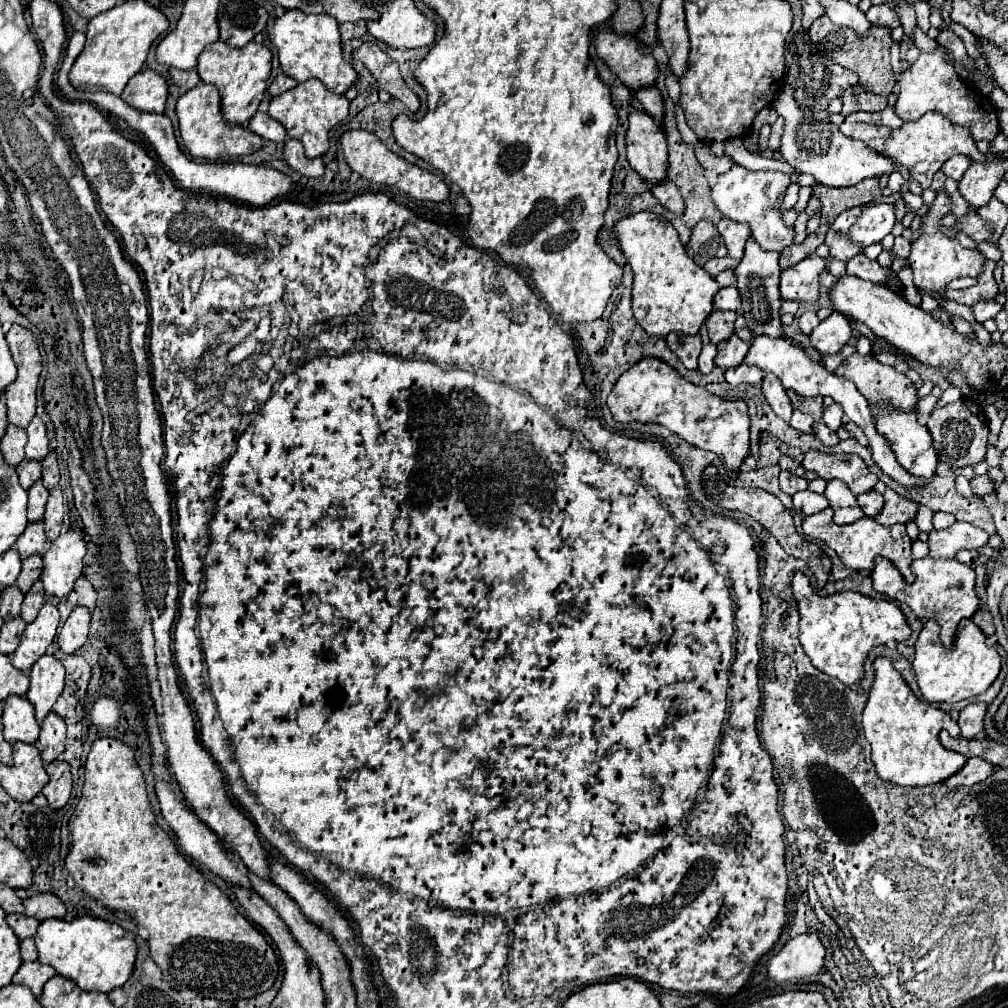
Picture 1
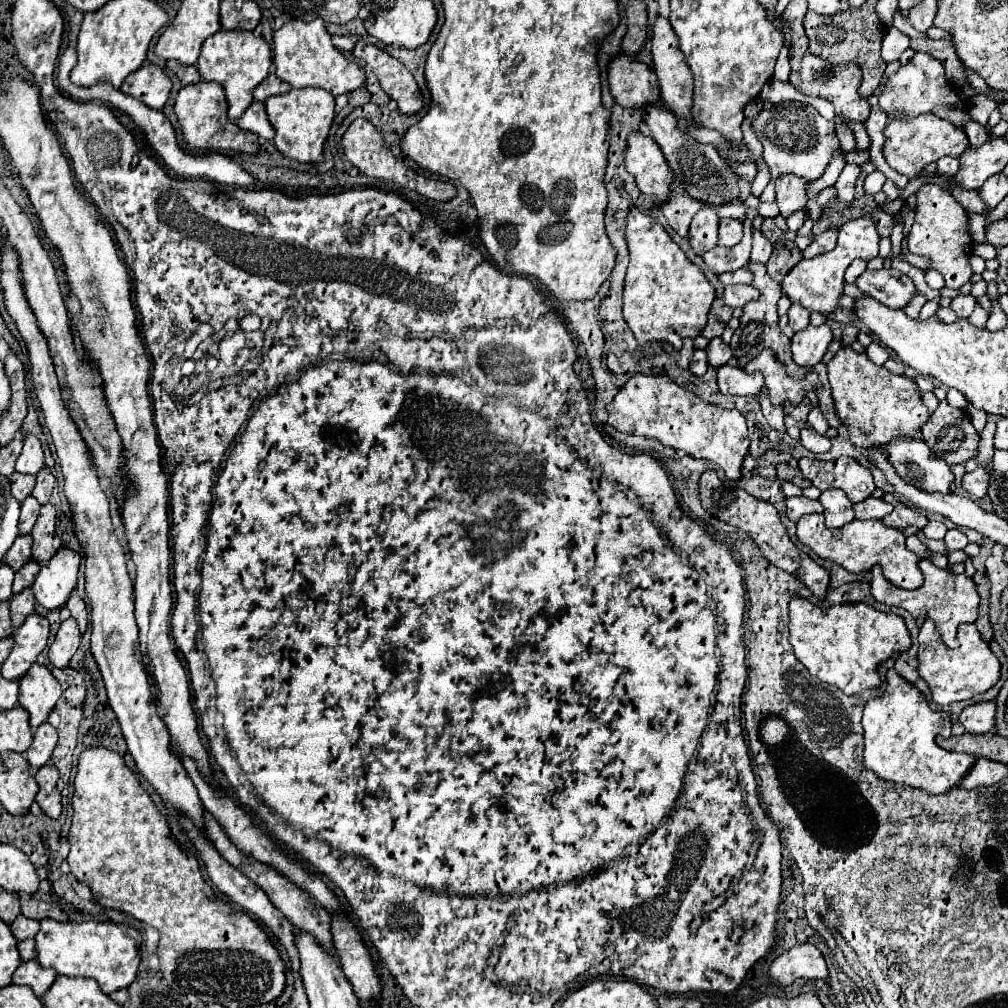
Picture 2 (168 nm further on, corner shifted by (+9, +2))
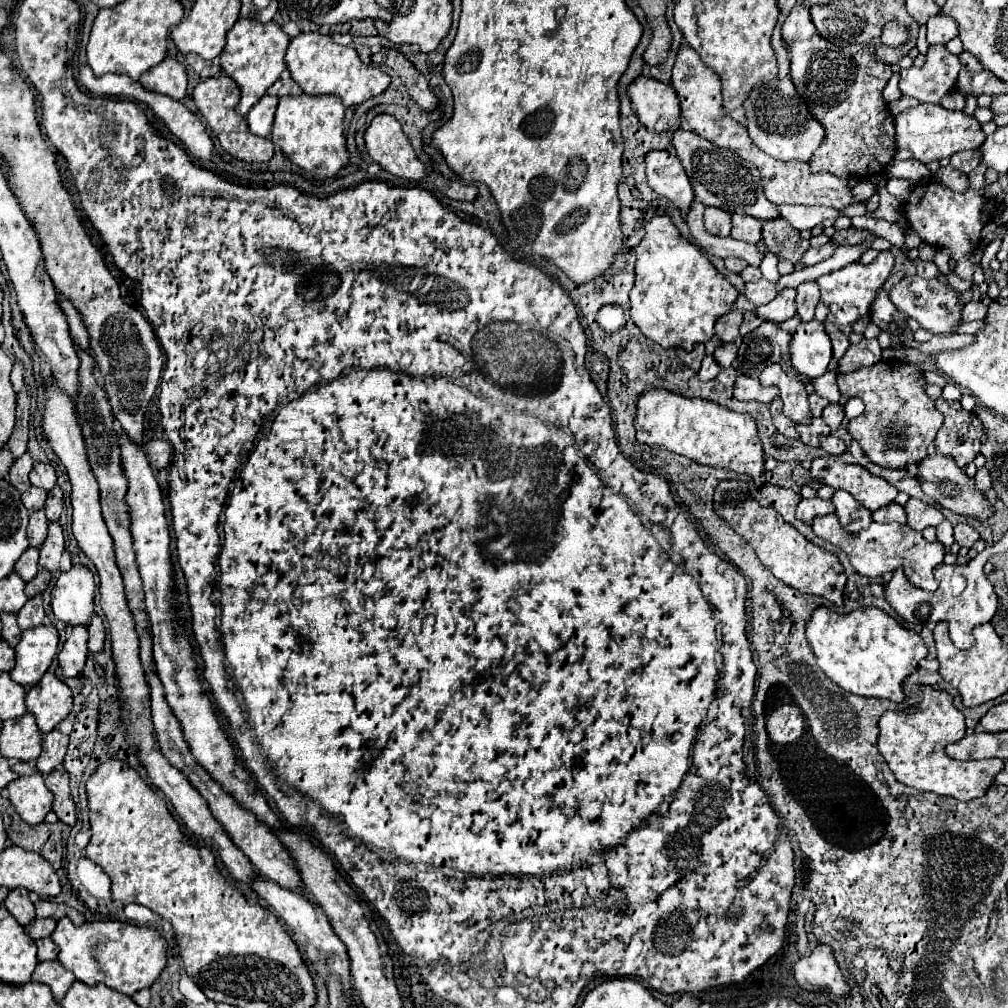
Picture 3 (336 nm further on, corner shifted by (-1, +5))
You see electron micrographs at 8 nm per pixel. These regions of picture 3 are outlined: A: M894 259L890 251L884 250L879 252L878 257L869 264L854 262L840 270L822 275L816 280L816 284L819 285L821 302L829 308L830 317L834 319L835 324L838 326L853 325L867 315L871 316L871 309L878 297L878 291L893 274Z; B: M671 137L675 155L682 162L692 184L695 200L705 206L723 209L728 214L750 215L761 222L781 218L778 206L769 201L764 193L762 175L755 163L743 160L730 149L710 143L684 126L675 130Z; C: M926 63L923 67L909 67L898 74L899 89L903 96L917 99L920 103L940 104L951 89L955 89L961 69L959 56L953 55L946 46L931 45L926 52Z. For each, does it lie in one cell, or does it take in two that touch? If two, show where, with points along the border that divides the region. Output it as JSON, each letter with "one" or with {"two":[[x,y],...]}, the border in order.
{"A":"one","B":"one","C":"one"}

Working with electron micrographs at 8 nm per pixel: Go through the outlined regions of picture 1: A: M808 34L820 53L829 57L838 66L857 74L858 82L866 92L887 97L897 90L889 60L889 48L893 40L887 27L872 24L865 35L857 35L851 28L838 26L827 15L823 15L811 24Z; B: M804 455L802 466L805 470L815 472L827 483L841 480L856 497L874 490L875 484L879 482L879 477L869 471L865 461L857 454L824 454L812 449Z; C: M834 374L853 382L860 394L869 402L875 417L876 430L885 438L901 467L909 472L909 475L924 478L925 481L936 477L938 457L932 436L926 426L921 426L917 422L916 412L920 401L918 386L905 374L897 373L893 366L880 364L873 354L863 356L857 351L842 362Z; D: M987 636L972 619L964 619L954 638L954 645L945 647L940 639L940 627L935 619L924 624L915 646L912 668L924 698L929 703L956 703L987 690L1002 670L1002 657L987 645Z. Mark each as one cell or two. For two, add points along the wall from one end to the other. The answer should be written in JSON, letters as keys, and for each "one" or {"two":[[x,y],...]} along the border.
{"A":"one","B":"one","C":{"two":[[871,407],[885,407],[902,412],[915,413]]},"D":"one"}

